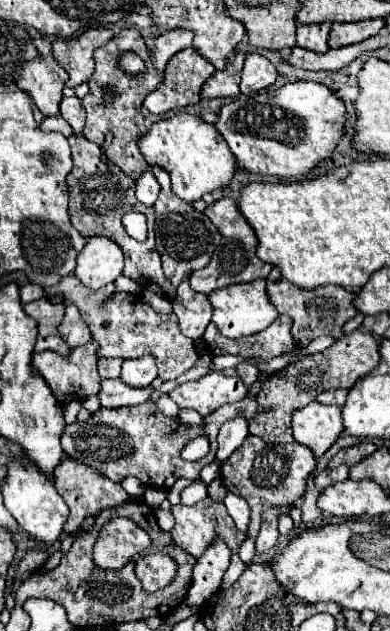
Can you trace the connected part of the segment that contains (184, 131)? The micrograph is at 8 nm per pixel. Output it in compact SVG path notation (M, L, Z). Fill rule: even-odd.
M177 113L169 119L153 123L145 137L139 137L139 149L149 167L157 165L171 175L173 193L187 203L225 187L237 169L235 157L215 125L205 123L201 117L189 113Z

